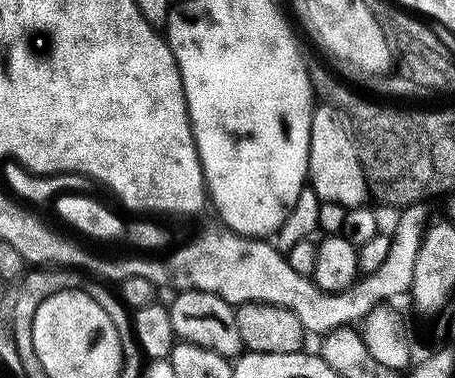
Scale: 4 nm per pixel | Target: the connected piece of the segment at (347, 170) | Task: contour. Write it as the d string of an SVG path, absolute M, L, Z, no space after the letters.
M321 102L313 109L307 180L320 200L339 202L345 209L362 207L369 196L369 187L357 157L350 125L346 117L332 104Z

